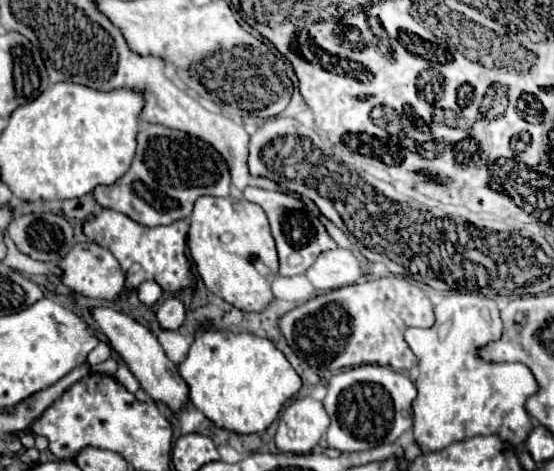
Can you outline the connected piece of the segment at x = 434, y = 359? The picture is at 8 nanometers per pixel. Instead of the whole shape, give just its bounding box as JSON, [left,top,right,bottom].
[404,292,538,452]

